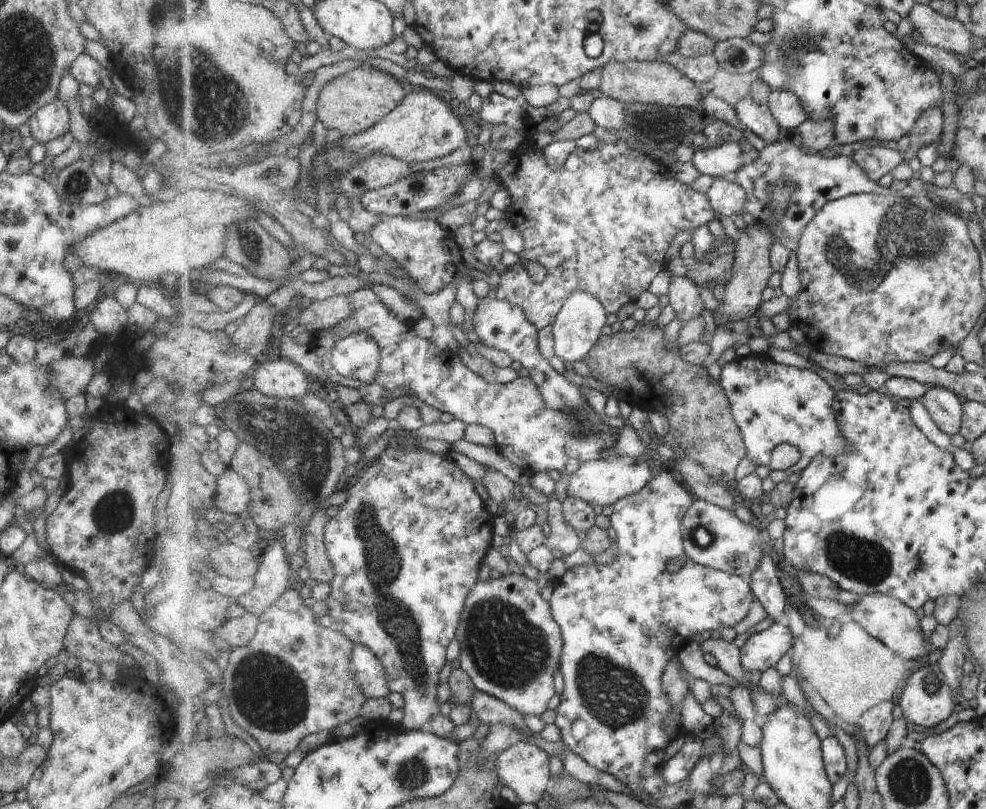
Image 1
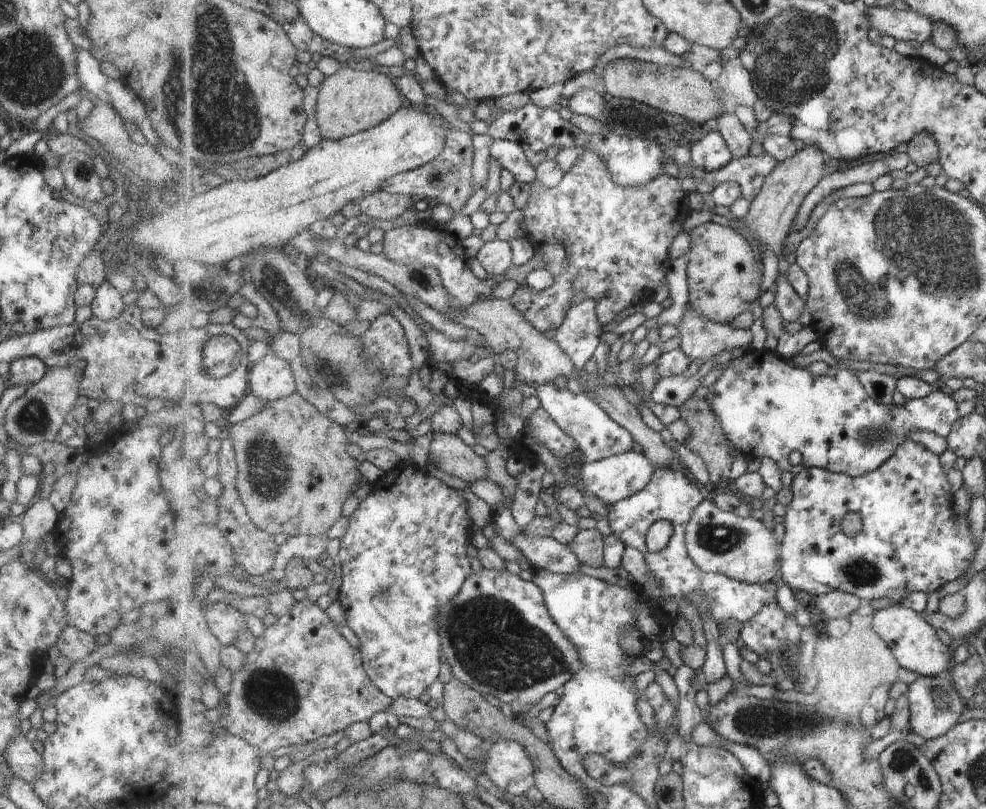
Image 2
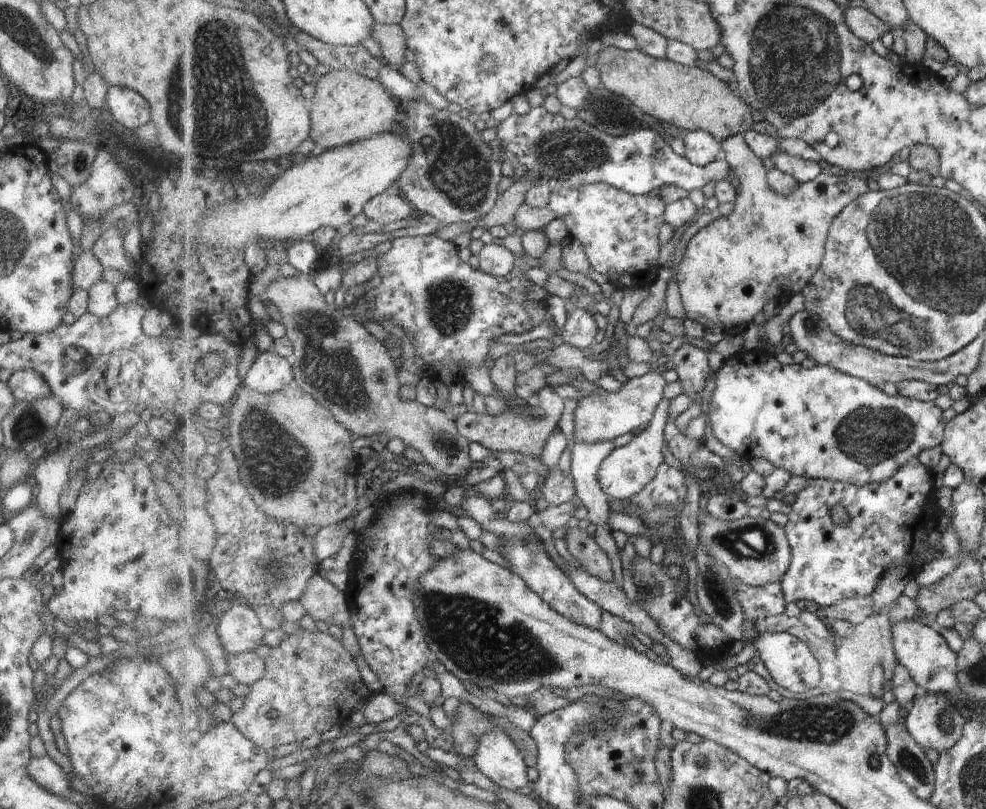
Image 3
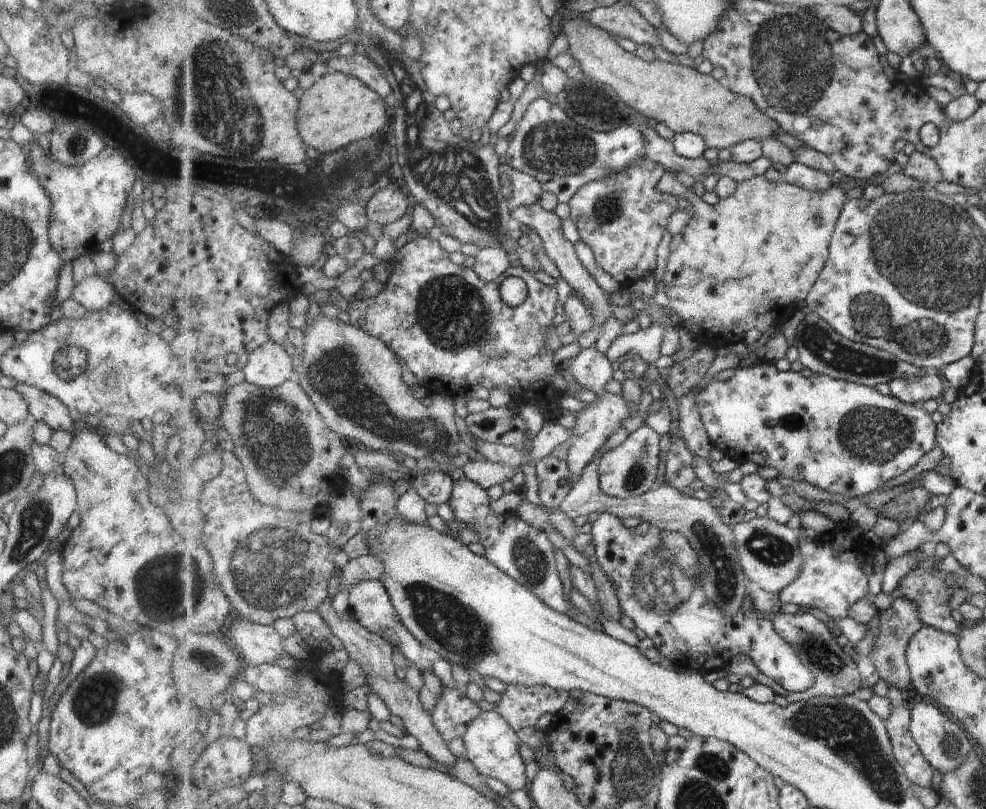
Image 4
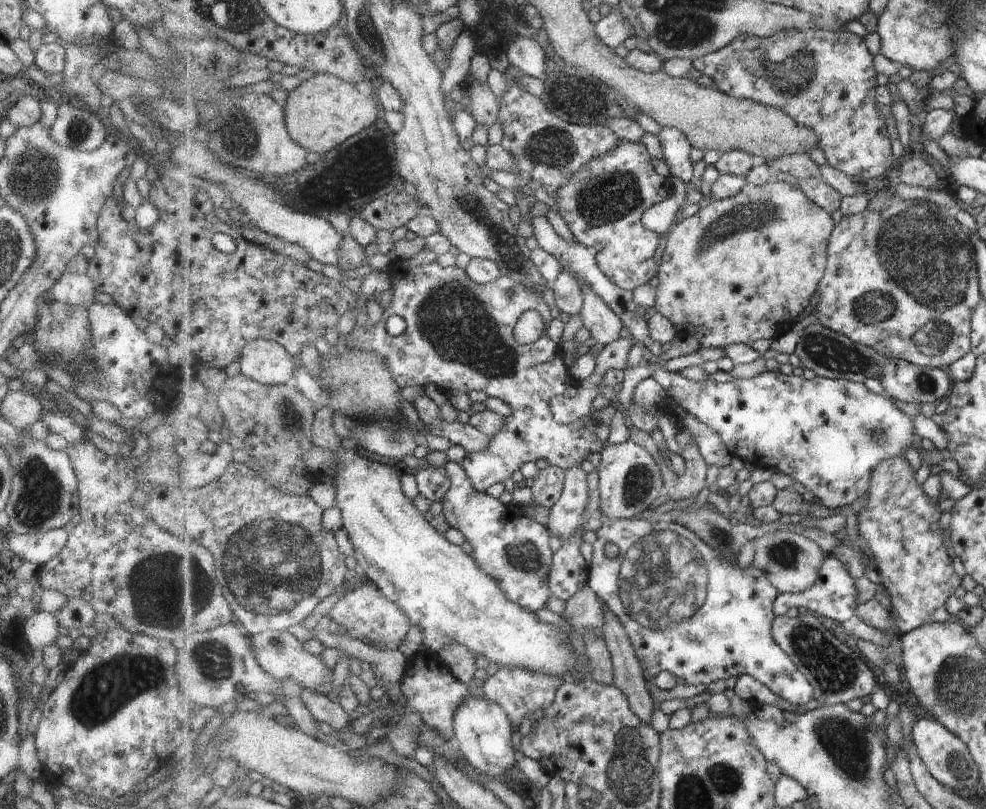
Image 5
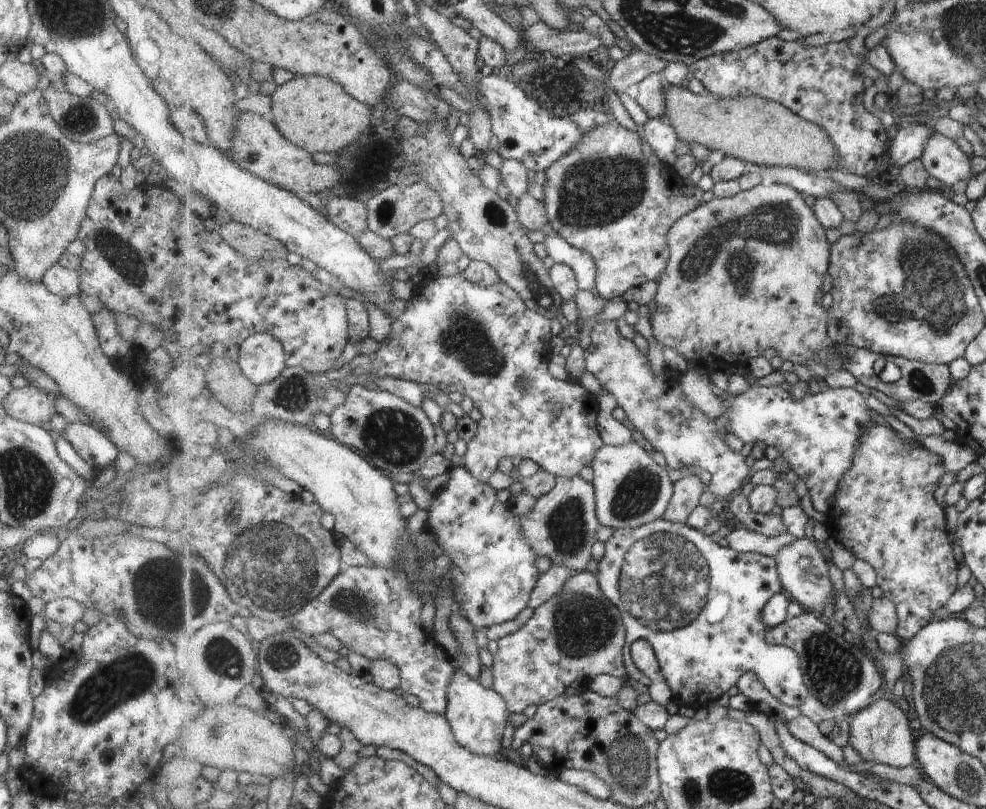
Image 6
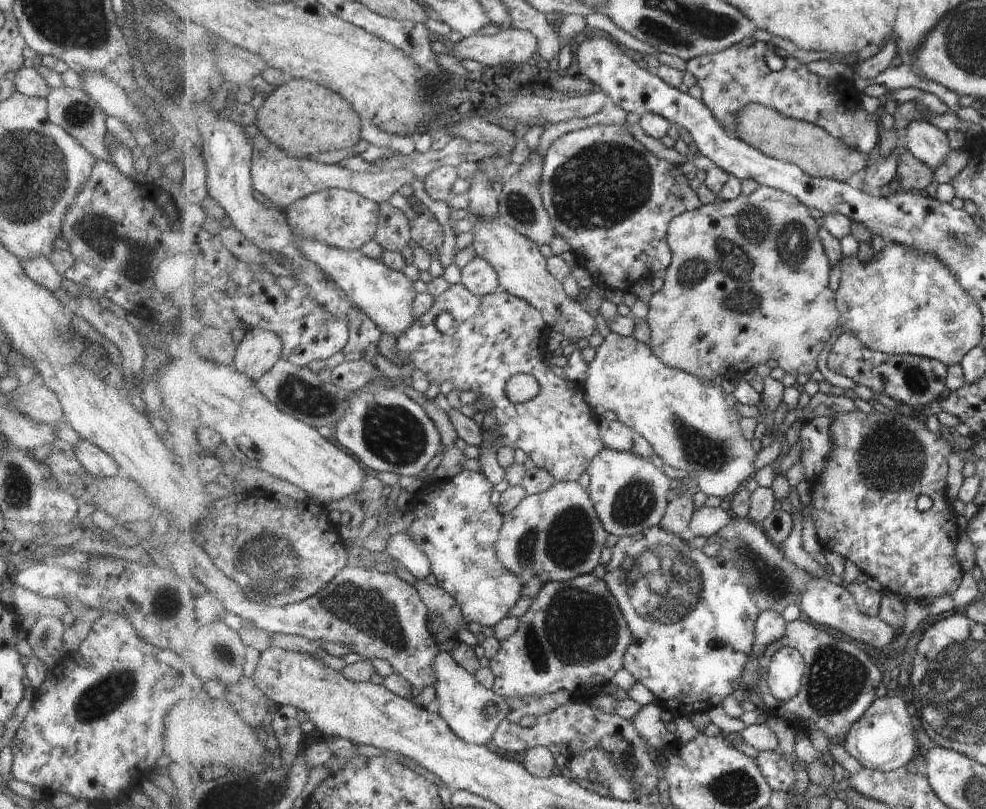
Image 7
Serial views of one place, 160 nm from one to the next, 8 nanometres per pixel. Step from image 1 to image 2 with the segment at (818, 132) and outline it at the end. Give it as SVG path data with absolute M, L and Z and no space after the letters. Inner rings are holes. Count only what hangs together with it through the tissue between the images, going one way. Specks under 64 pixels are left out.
M815 144L805 145L793 158L779 164L772 174L764 180L761 193L751 204L750 211L741 220L713 214L710 221L719 224L719 226L729 226L729 228L737 230L762 260L759 252L763 248L775 252L783 248L785 238L793 232L793 222L795 222L795 216L797 216L803 200L821 182L823 176L825 176L825 150L821 150Z

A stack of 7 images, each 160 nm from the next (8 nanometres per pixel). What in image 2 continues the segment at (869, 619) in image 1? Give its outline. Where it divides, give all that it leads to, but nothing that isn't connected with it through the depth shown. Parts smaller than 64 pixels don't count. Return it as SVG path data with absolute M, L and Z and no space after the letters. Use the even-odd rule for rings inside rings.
M891 604L883 610L875 610L873 630L893 650L897 661L903 669L917 673L919 676L940 676L950 673L953 667L953 651L937 636L936 628L929 624L921 613L915 612L909 604Z

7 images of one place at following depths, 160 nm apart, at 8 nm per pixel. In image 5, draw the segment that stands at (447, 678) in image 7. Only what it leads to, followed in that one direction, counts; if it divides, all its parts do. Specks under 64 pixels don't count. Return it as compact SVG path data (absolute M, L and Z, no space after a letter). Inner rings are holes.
M471 695L457 709L455 732L456 747L464 754L464 758L481 772L505 780L505 772L517 764L512 720L499 703L489 700L486 696L476 698Z

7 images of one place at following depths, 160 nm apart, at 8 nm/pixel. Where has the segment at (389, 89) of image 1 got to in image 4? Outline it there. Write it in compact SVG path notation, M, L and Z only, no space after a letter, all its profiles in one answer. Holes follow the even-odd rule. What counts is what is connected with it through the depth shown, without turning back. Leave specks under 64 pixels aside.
M332 70L304 91L299 99L298 130L307 146L319 152L335 152L341 146L377 134L392 114L377 91L367 86L361 79Z

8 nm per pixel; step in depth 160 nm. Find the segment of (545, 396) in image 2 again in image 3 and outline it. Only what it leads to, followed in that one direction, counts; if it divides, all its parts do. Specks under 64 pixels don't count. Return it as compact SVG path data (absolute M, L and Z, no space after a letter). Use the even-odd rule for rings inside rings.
M613 442L577 443L571 448L571 475L577 496L589 512L588 520L597 525L607 524L611 516L611 497L603 492L598 474L602 462L615 450Z

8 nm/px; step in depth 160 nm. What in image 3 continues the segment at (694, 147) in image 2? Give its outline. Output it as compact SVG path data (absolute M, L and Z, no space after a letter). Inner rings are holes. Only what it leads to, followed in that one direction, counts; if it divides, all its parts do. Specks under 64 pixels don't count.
M704 130L688 131L683 139L686 146L684 156L692 163L707 166L724 157L722 143L710 132Z

